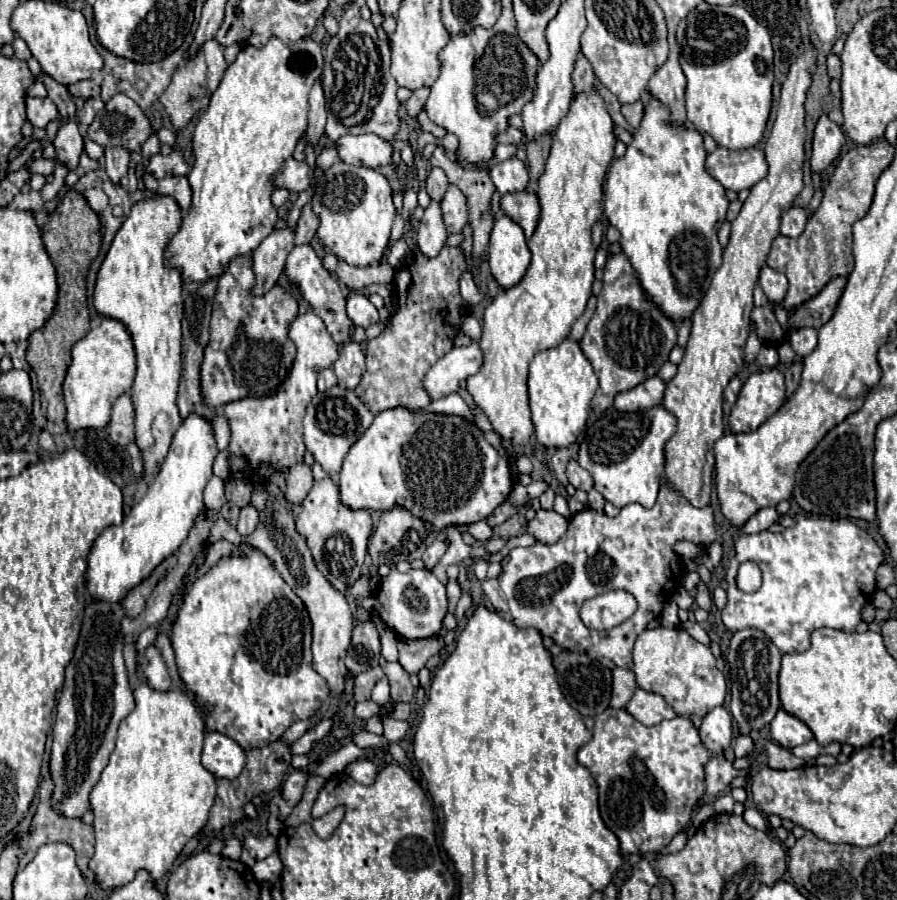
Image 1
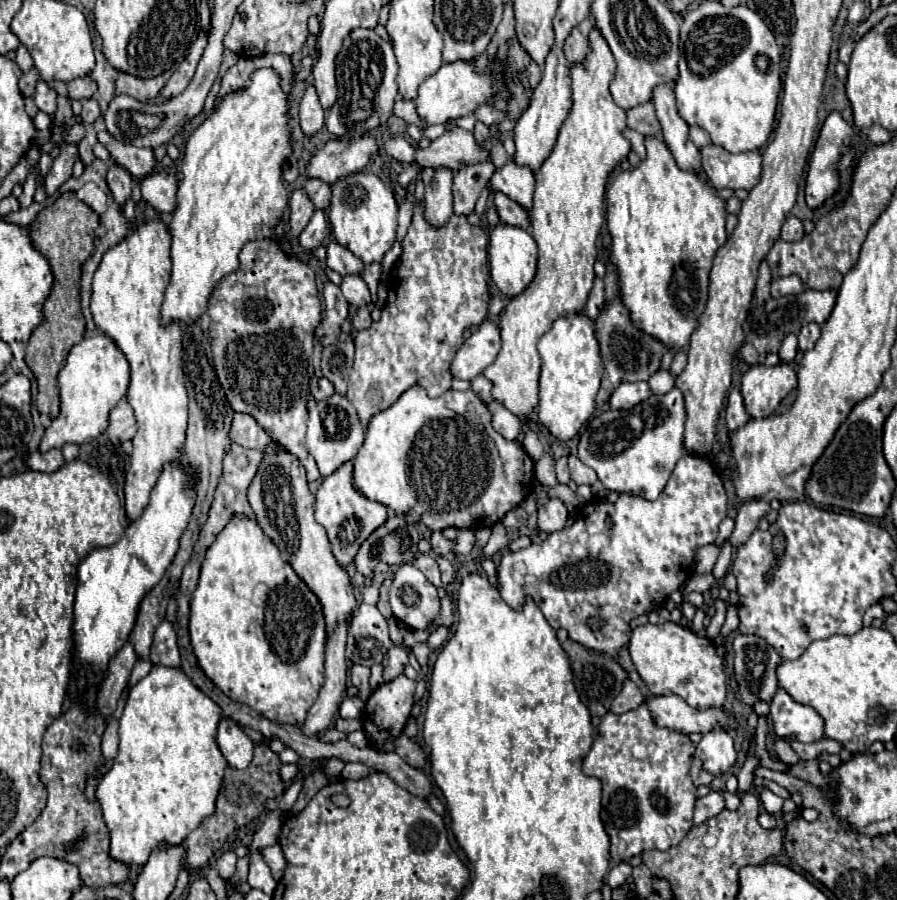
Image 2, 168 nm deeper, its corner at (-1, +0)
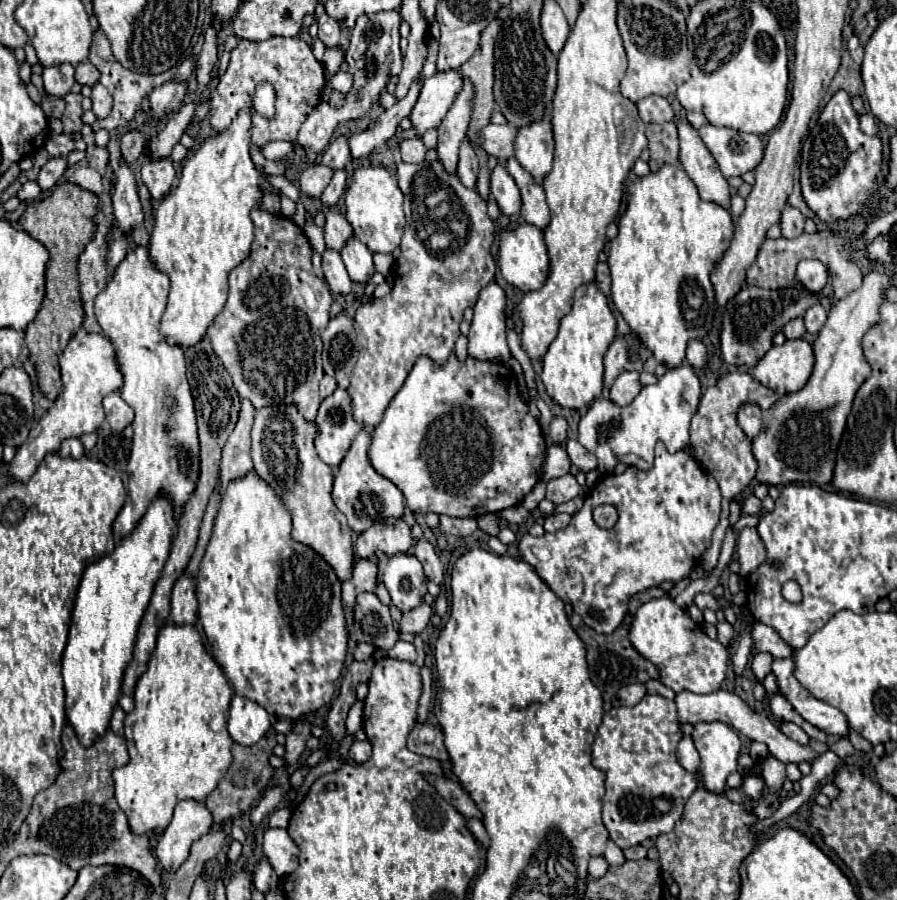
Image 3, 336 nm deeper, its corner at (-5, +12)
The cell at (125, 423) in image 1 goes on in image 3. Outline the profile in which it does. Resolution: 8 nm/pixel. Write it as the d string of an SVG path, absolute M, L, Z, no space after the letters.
M118 392L108 394L102 404L104 404L106 420L110 422L110 428L114 432L122 432L134 420L134 410L120 398Z

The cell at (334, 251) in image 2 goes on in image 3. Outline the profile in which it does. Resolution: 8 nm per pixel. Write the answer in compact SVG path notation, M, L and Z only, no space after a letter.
M328 208L328 212L326 212L324 236L326 236L326 246L334 248L334 250L342 250L342 246L346 244L346 240L352 236L350 222L336 208Z

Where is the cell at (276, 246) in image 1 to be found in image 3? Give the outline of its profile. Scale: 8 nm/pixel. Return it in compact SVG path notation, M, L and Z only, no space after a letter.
M314 162L300 176L300 192L304 192L310 198L318 198L324 192L324 188L328 186L332 174L334 174L334 170L330 166L326 166L322 162Z

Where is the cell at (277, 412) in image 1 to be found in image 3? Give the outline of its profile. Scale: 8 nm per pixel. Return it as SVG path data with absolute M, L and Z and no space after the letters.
M326 248L324 254L322 254L322 270L324 270L326 282L328 282L328 286L334 294L338 294L338 296L350 294L352 280L346 272L346 266L344 266L342 258L340 258L340 252L336 252L332 248Z

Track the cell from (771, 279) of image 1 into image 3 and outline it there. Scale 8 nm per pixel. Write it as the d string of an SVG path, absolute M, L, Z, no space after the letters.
M802 260L798 264L798 280L812 292L820 292L828 282L828 268L820 260Z

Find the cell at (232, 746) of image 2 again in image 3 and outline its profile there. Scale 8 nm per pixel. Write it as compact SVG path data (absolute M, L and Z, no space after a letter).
M234 696L228 714L228 732L242 746L256 744L270 728L268 712L254 700Z

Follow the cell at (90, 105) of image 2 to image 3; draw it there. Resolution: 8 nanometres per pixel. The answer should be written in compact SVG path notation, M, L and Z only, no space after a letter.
M96 84L92 88L92 112L96 114L98 120L106 118L112 110L112 96L110 92L106 92L106 88L102 88L100 84Z

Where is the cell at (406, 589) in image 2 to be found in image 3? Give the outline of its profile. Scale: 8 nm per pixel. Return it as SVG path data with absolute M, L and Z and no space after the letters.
M414 554L392 556L386 564L382 580L392 596L392 604L402 612L422 604L422 598L428 592L426 574L422 572L422 564L418 564Z

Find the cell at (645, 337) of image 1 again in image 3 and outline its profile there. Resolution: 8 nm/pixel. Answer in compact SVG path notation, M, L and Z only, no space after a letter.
M634 334L616 338L604 356L604 368L606 368L604 386L610 388L614 384L614 380L626 370L640 372L648 358L650 358L648 348Z

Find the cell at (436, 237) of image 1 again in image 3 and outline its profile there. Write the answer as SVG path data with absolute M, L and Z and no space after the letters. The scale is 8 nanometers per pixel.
M464 78L462 90L456 94L448 114L444 116L442 124L438 126L438 158L450 172L456 170L458 164L458 148L460 142L466 138L468 122L472 116L472 100L474 100L474 84Z

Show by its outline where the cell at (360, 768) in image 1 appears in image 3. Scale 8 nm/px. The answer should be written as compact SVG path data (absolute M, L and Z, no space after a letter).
M364 740L364 742L354 742L352 746L350 746L350 752L348 752L348 756L354 760L354 762L366 762L370 756L372 756L372 746L370 746L370 742L368 740Z

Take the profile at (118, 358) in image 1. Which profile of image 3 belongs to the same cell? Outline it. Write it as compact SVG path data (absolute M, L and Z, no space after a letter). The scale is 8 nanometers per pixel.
M82 328L72 336L66 350L60 356L60 370L62 370L62 394L56 398L54 406L46 410L46 414L36 422L30 430L28 440L18 448L14 460L10 462L10 478L14 482L26 482L42 458L50 452L58 452L60 444L68 438L80 438L82 434L98 430L104 422L104 408L102 398L110 392L120 390L122 386L122 372L116 366L116 356L110 340L102 334L82 332Z

